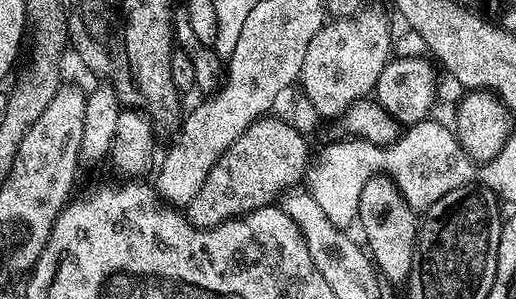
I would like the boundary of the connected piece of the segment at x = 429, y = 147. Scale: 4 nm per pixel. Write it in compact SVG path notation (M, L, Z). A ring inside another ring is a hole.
M428 118L408 127L391 145L377 146L361 138L341 138L327 145L310 163L305 182L319 208L341 229L358 219L358 200L369 179L386 174L394 180L414 210L426 210L455 188L476 183L476 163L462 149L454 131Z

